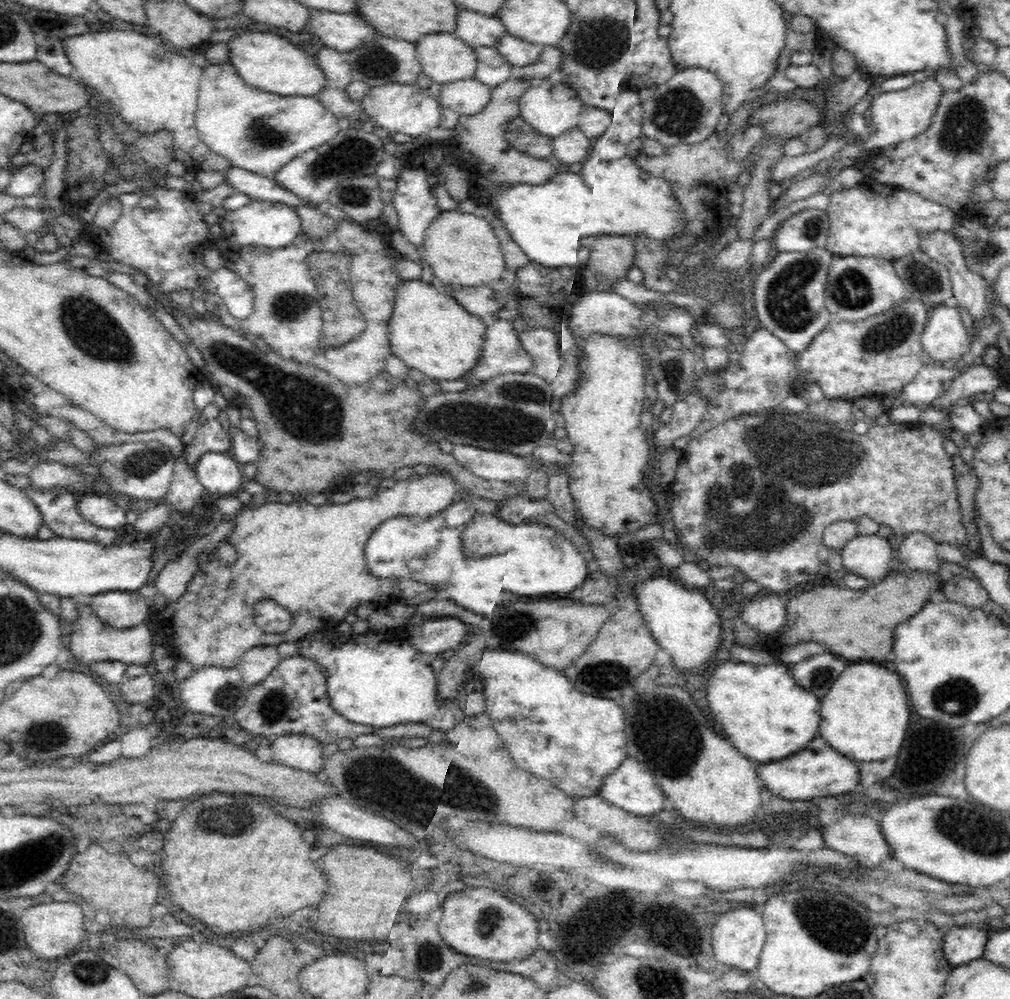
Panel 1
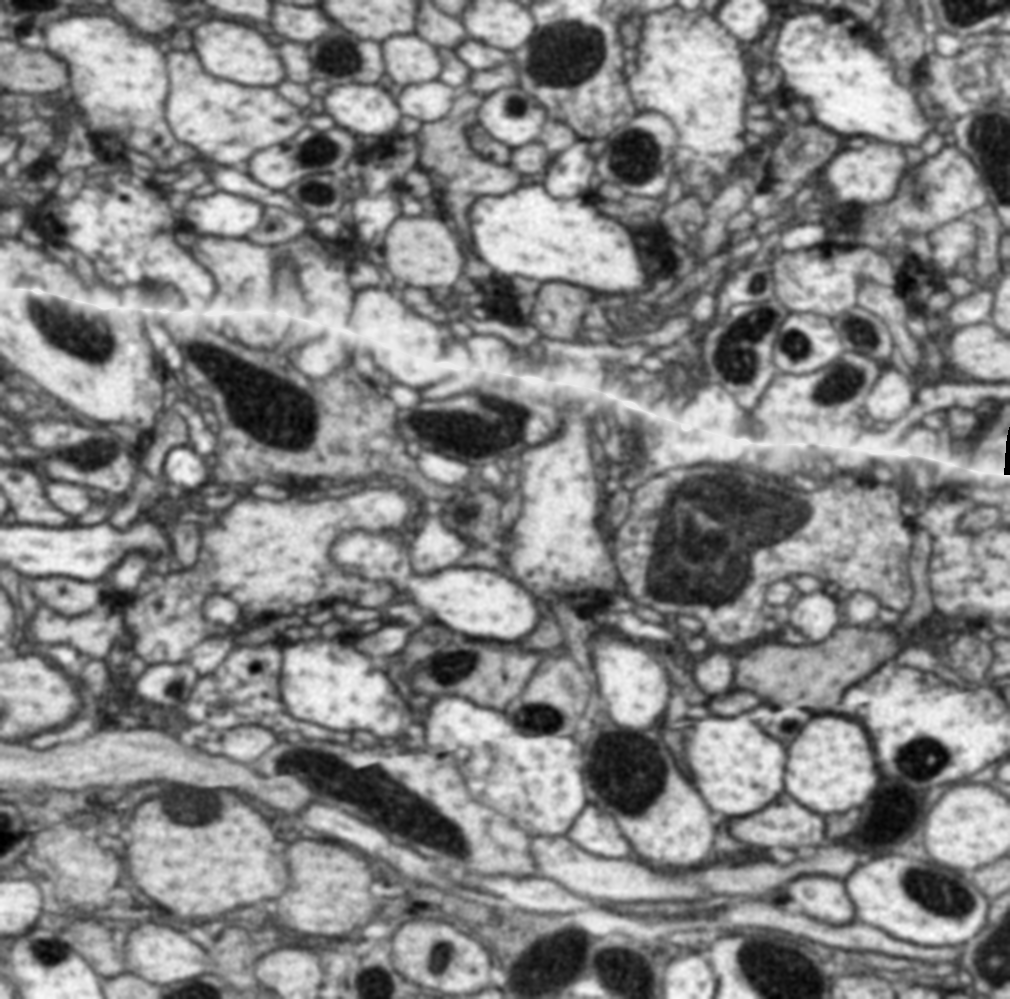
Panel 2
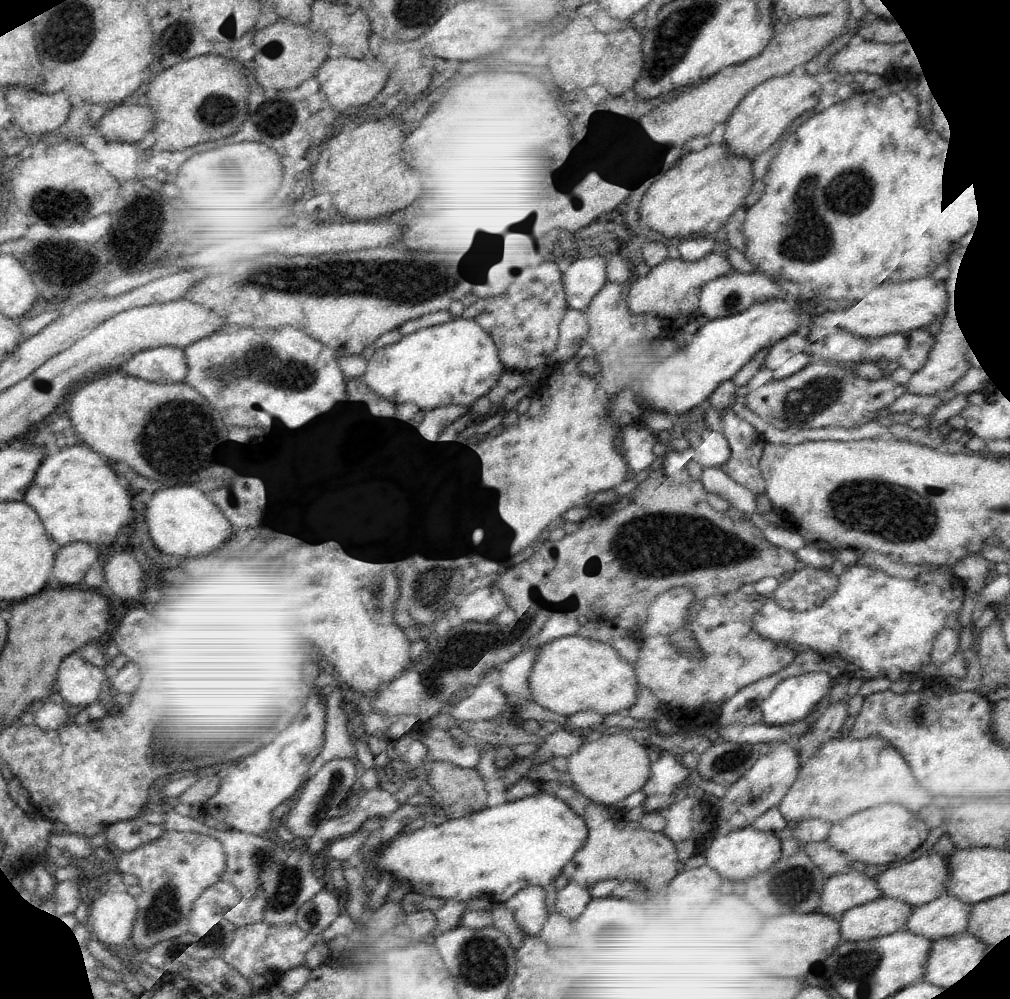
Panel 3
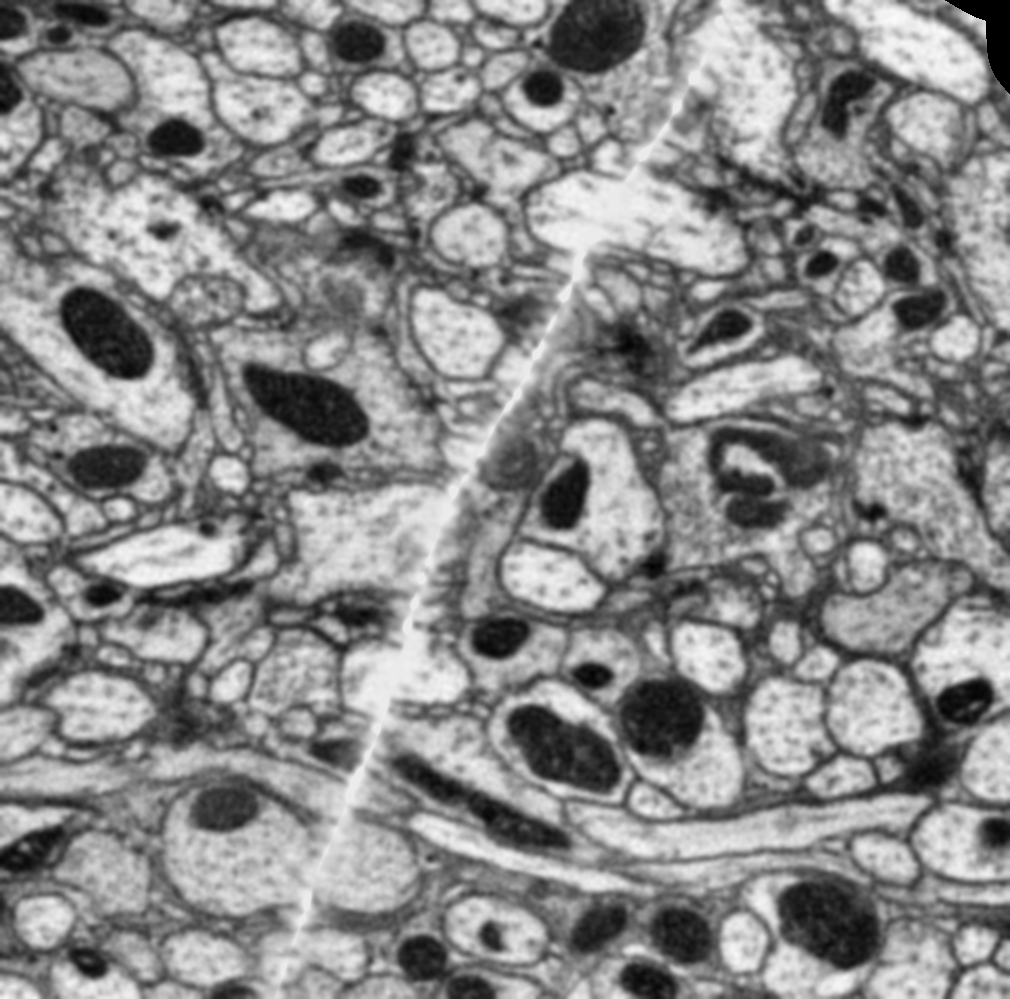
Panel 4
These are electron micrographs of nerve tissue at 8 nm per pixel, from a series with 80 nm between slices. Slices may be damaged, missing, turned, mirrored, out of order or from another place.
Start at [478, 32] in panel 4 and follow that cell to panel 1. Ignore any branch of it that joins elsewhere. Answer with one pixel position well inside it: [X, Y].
[518, 53]

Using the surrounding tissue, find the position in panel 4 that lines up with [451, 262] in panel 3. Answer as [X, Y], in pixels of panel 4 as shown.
[334, 767]

